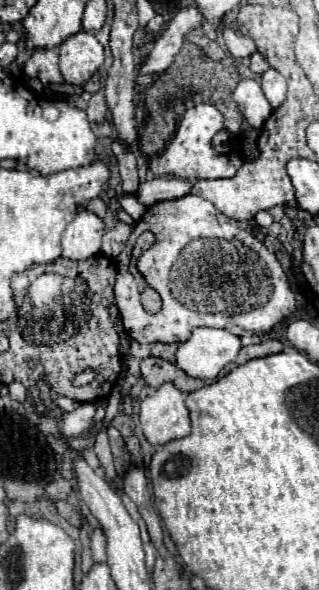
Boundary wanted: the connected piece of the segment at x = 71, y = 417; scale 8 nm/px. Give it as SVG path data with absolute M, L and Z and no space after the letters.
M82 404L82 408L64 414L64 416L60 418L62 436L64 436L64 438L78 436L78 434L90 424L90 420L94 418L94 412L96 412L94 404Z

